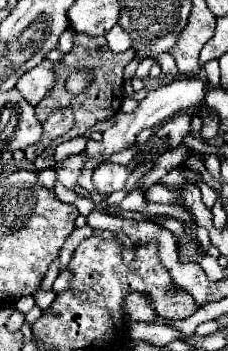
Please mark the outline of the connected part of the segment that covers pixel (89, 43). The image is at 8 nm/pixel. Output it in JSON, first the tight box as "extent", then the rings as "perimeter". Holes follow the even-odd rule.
{"extent":[35,34,135,144],"perimeter":[[[75,34],[71,52],[63,54],[63,58],[55,64],[55,84],[53,84],[53,88],[49,90],[49,94],[35,107],[36,116],[39,121],[45,121],[47,115],[57,110],[57,108],[71,108],[73,110],[75,126],[67,134],[63,134],[59,138],[59,144],[65,142],[65,140],[71,140],[75,136],[83,136],[97,122],[107,120],[107,118],[111,118],[111,116],[117,114],[117,110],[121,108],[121,100],[123,100],[123,68],[133,60],[133,56],[135,56],[135,50],[133,48],[129,48],[125,52],[119,52],[119,54],[111,52],[109,46],[107,46],[105,36]],[[77,68],[91,70],[95,74],[95,80],[93,80],[93,84],[83,94],[73,96],[73,94],[69,94],[63,88],[63,82]]]}

